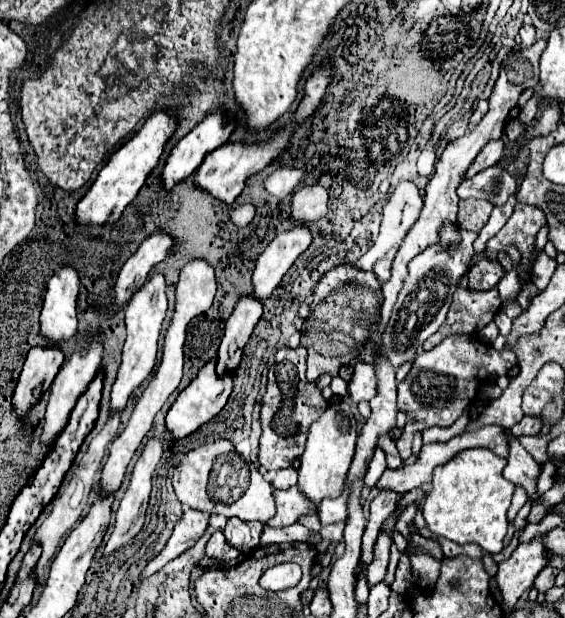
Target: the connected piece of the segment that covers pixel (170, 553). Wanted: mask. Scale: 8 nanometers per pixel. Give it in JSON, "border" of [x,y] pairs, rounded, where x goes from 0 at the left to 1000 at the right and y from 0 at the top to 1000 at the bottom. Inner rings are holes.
{"border":[[[331,824],[324,830],[324,837],[317,840],[317,846],[310,850],[306,856],[306,866],[303,872],[296,875],[296,882],[288,885],[288,892],[271,901],[260,917],[253,921],[250,927],[250,940],[267,934],[271,927],[278,927],[285,917],[292,917],[299,908],[306,908],[310,901],[317,901],[320,895],[327,895],[366,856],[366,840],[370,840],[370,830],[359,830],[359,827],[345,827],[345,824]]]}

